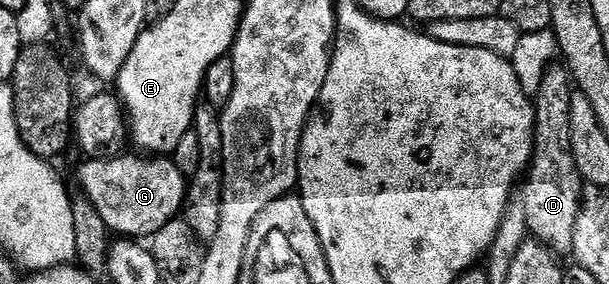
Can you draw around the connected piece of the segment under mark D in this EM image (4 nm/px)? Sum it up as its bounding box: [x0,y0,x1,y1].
[525,63,585,255]

